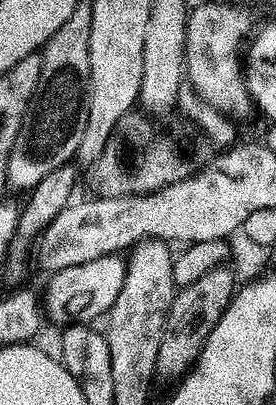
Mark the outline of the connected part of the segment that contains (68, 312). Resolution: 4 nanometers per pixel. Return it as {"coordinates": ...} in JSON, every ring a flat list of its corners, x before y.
{"coordinates":[[111,254,102,260,90,260,90,264,78,264,78,268,66,268,51,275,46,294,46,314,67,328,77,324,96,324,100,317,111,315,119,293,126,284,128,263,123,257]]}

